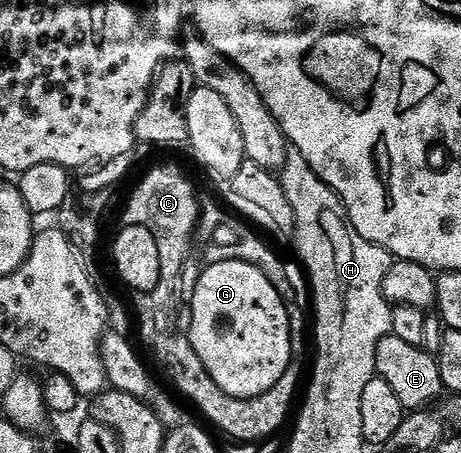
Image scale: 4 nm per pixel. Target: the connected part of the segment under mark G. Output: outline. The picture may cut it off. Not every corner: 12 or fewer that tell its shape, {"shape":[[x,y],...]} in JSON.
{"shape":[[213,262],[190,305],[198,360],[262,396],[294,359],[289,303],[254,264]]}

